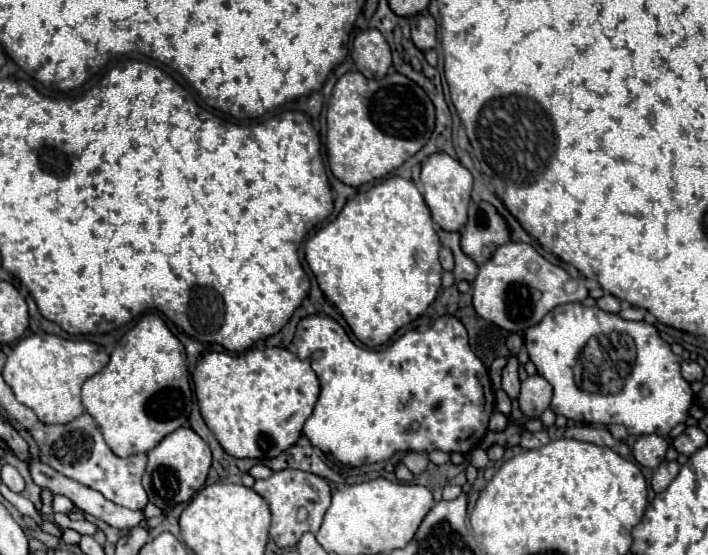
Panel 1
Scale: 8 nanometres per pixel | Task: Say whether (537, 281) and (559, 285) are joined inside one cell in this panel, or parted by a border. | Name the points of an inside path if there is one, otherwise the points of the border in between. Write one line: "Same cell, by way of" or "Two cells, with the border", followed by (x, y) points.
Same cell, by way of (548, 279)

